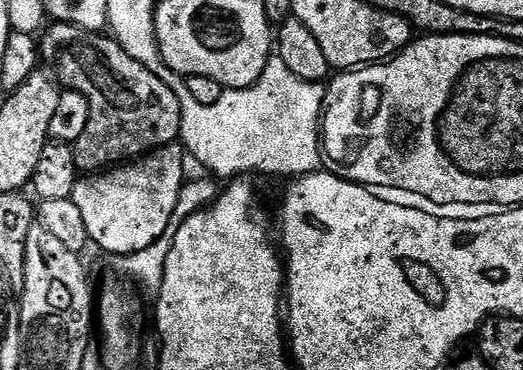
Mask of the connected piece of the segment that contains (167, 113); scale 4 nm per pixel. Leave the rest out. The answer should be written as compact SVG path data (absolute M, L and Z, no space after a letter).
M51 23L45 29L40 40L40 56L43 61L54 60L54 68L58 71L56 80L63 89L71 93L80 95L86 99L86 104L90 108L88 126L84 126L84 134L74 141L74 161L79 173L93 174L105 169L139 159L147 152L156 152L165 149L165 144L170 144L173 140L179 139L181 130L181 108L176 96L165 86L158 77L147 75L146 88L138 88L133 92L128 85L122 84L118 76L108 65L102 61L102 56L89 44L87 33L75 24Z

